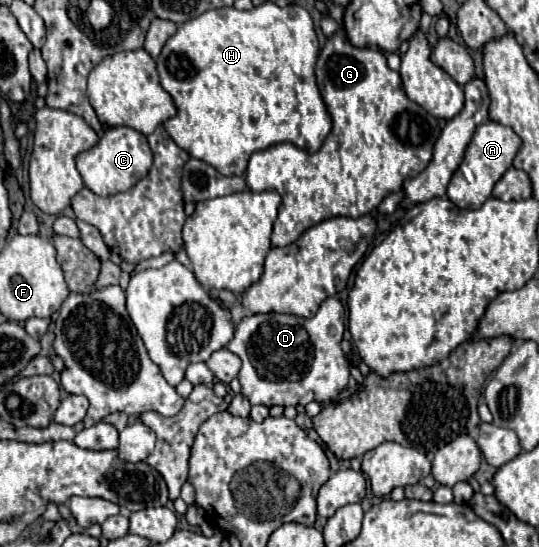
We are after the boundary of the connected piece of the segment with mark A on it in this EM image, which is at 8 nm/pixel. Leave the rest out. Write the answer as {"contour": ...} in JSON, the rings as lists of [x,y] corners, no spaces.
{"contour":[[[499,122],[481,124],[475,130],[475,134],[465,150],[463,162],[459,164],[457,172],[453,174],[453,178],[449,182],[447,198],[459,208],[479,208],[483,204],[483,200],[487,200],[491,196],[491,190],[499,182],[503,172],[507,172],[507,168],[513,164],[513,158],[515,158],[519,146],[521,146],[521,138],[511,128],[507,128]]]}

